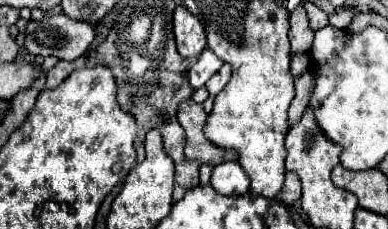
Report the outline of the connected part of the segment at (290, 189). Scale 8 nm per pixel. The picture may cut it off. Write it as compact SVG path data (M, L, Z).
M288 171L284 187L282 187L282 195L278 195L278 199L282 199L282 203L286 203L286 205L294 205L300 199L300 191L302 191L302 187L300 187L298 175Z

